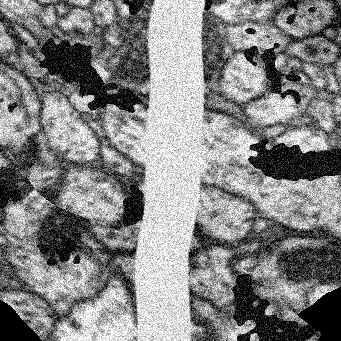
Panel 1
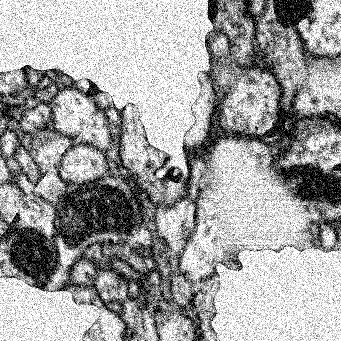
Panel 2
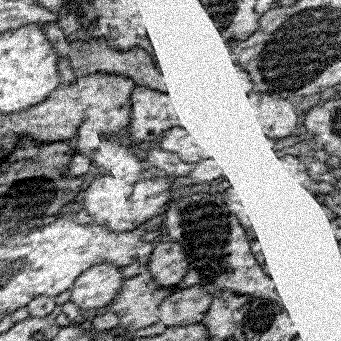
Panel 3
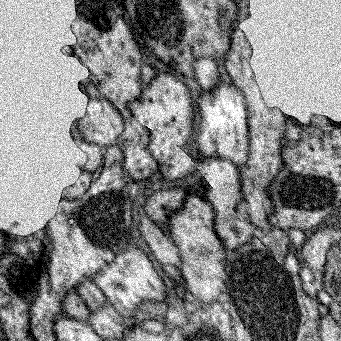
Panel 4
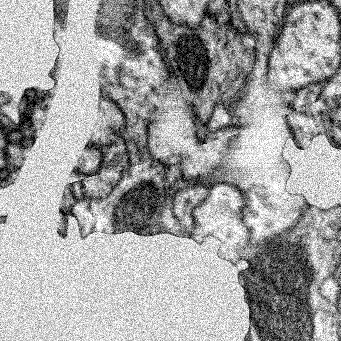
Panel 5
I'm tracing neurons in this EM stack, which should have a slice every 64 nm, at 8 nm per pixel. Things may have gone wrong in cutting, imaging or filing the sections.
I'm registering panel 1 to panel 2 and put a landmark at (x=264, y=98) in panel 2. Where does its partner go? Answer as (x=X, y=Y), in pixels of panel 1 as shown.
(x=202, y=279)

